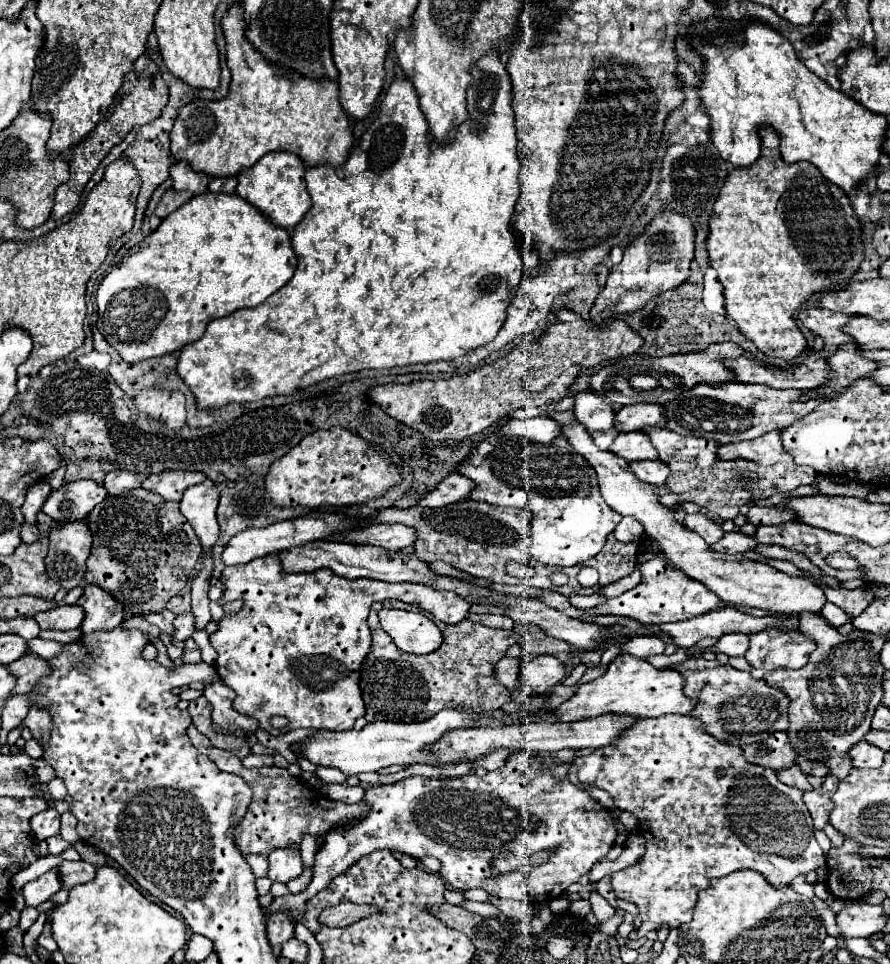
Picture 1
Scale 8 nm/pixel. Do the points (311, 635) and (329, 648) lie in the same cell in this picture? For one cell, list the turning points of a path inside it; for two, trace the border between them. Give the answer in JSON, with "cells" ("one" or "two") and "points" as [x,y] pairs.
{"cells":"one","points":[[322,639]]}

